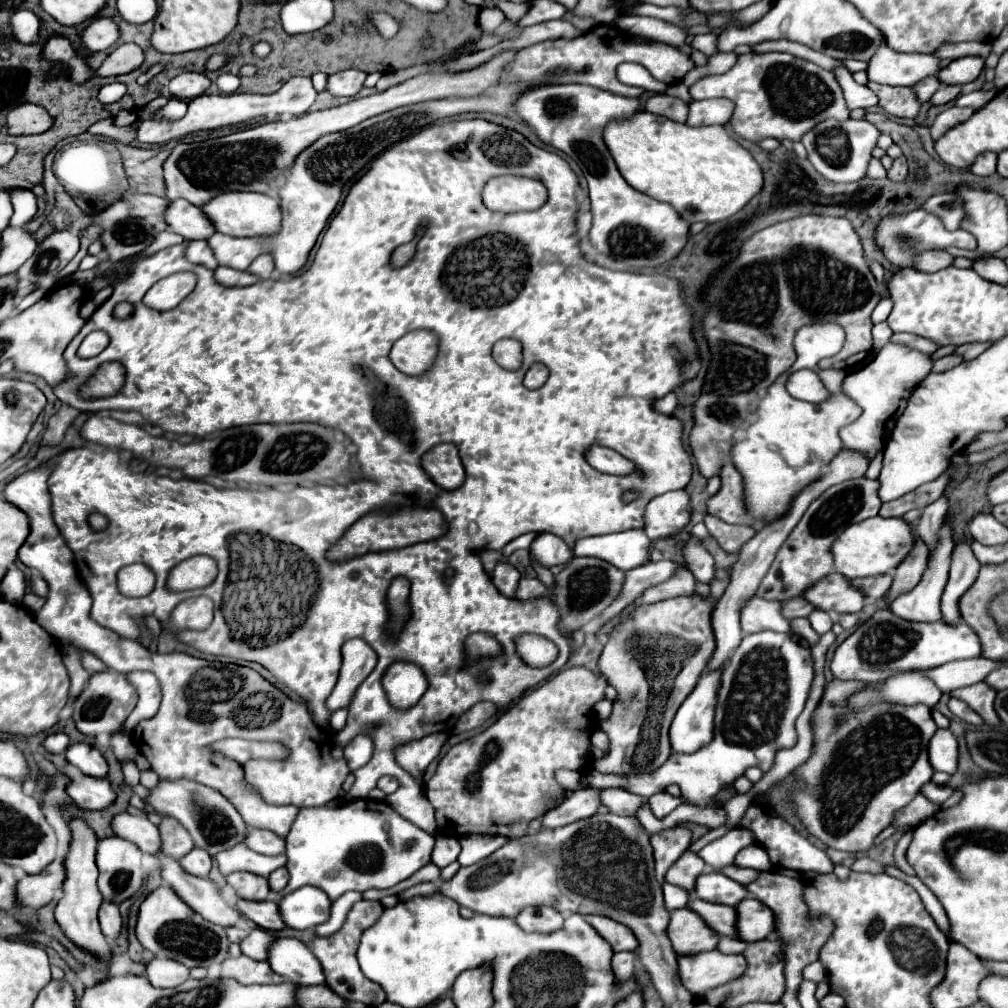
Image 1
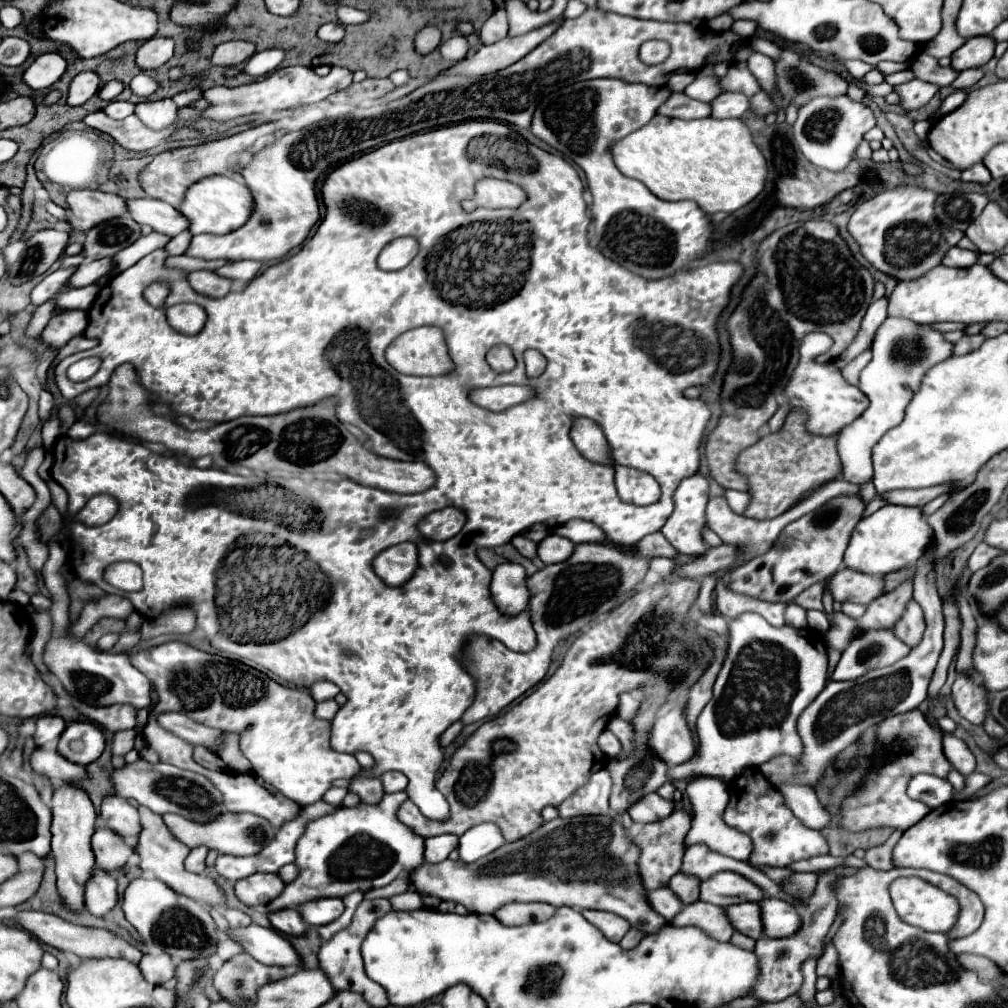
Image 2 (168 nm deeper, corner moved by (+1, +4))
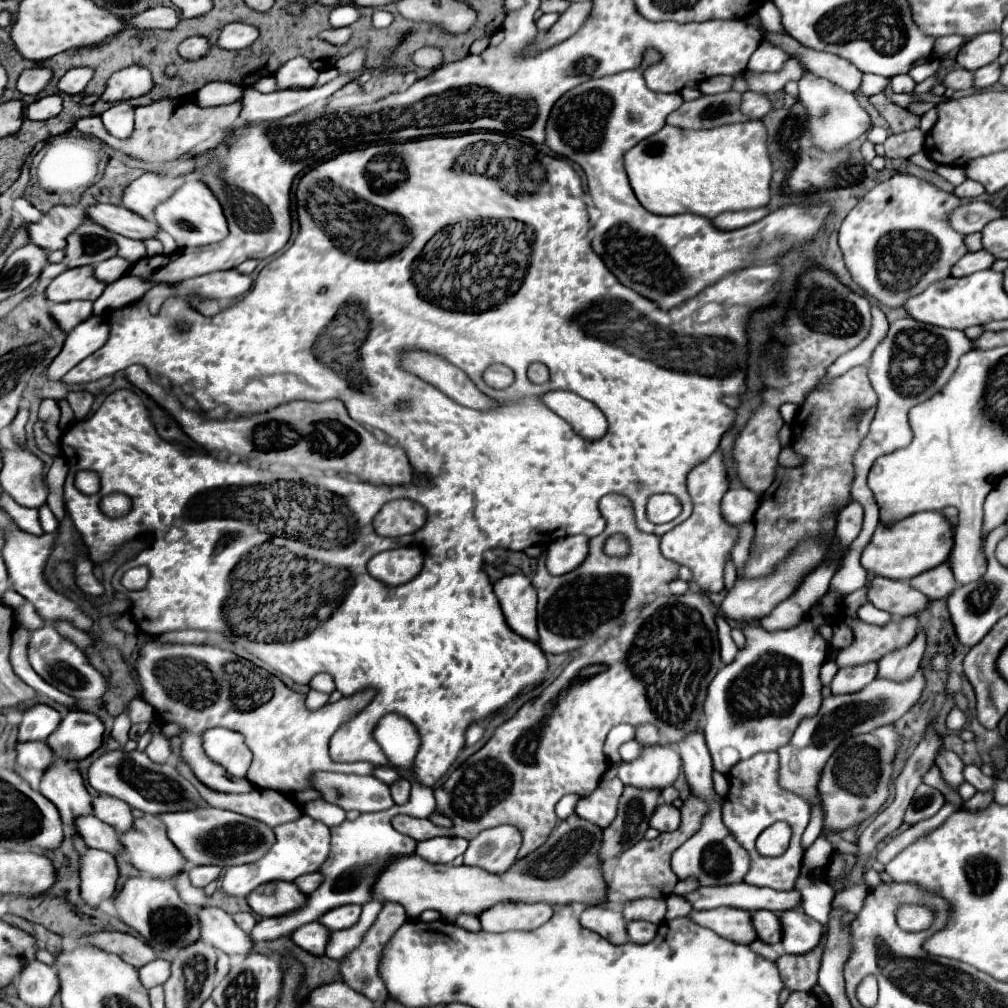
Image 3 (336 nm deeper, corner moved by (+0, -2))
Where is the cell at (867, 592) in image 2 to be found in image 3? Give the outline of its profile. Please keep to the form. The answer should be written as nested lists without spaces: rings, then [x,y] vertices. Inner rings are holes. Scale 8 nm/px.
[[[876,577],[868,591],[870,603],[876,607],[896,615],[896,617],[908,617],[918,615],[928,609],[930,597],[916,591],[908,581],[896,581],[888,577]]]

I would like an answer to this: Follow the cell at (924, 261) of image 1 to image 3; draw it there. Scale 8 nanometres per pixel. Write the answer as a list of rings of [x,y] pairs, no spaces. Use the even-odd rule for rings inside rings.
[[[990,251],[966,253],[966,255],[952,267],[952,275],[954,275],[954,277],[966,277],[966,275],[972,275],[972,273],[976,273],[976,271],[990,269],[994,261],[996,261],[996,257],[994,257]]]

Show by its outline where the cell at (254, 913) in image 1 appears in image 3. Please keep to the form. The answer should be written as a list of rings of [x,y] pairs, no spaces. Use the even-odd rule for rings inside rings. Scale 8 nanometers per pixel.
[[[314,921],[314,923],[306,923],[300,929],[296,929],[292,933],[292,939],[304,951],[308,951],[312,955],[324,955],[324,949],[330,941],[330,931],[324,929],[322,923]]]

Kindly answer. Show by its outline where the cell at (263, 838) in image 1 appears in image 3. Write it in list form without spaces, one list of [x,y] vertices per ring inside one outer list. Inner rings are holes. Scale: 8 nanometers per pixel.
[[[198,807],[196,811],[164,813],[164,815],[160,815],[160,821],[166,827],[168,839],[176,845],[176,849],[192,865],[230,867],[230,865],[254,863],[274,843],[274,833],[268,825],[264,825],[256,819],[238,815],[234,811],[216,809],[216,807]]]

